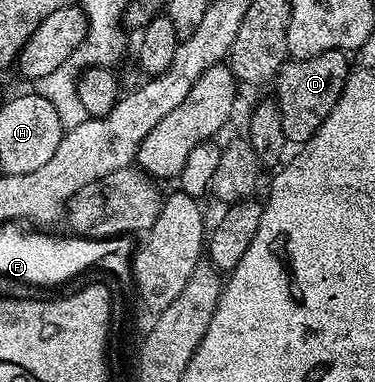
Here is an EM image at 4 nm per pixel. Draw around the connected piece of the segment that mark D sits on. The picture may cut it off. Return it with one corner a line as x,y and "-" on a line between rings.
341,49
324,51
320,55
312,55
312,59
287,60
276,80
273,82
273,96
278,102
280,123
284,127
284,135
291,146
301,147
328,119
332,107
342,94
346,77
350,73
351,62
346,61
347,54

